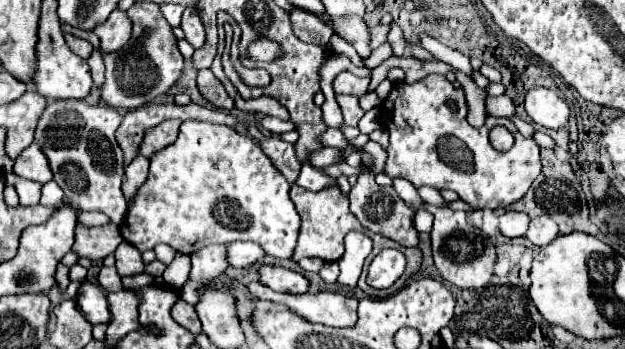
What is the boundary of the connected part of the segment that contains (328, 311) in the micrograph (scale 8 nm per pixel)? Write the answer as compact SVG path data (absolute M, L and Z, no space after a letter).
M250 283L248 291L254 297L268 299L280 305L286 305L288 309L296 311L302 317L308 317L312 323L322 323L328 327L352 327L356 323L356 297L344 297L340 293L332 291L320 291L320 293L304 293L304 295L288 295L288 293L276 293L268 289L262 283Z

